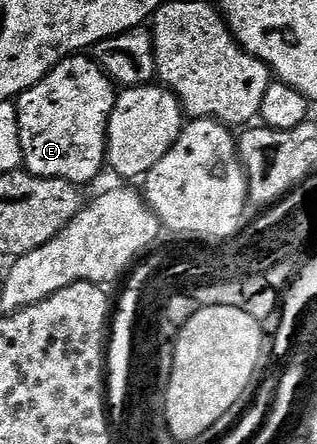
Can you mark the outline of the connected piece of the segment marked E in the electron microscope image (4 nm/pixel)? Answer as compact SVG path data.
M76 55L74 57L66 57L59 62L54 69L51 70L47 76L36 83L31 89L25 90L19 94L17 98L17 108L19 110L20 126L25 127L25 144L23 146L23 159L25 162L25 169L28 173L34 173L36 177L56 177L57 179L65 179L71 181L73 184L80 187L86 186L86 181L91 181L98 175L102 169L105 169L105 162L107 158L107 124L111 119L111 112L115 107L115 100L117 98L117 89L113 81L104 72L102 65L95 59L87 55Z

